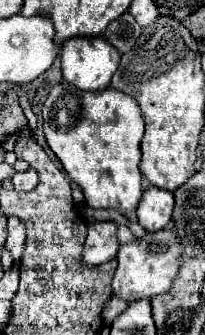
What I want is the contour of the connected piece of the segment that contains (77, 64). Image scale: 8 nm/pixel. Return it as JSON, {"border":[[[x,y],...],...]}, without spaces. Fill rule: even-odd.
{"border":[[[70,38],[62,44],[62,76],[80,90],[104,90],[120,64],[120,54],[104,38]]]}

